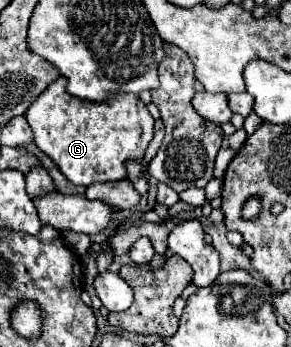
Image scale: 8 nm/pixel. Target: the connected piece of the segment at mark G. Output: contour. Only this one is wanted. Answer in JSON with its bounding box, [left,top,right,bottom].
[26,77,154,187]

